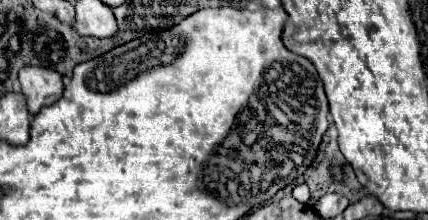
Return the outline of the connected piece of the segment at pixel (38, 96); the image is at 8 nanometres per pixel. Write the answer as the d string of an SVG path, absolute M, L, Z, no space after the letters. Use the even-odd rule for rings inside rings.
M25 66L19 72L21 92L27 96L29 114L37 114L39 108L51 106L63 94L63 80L57 70L41 66Z

